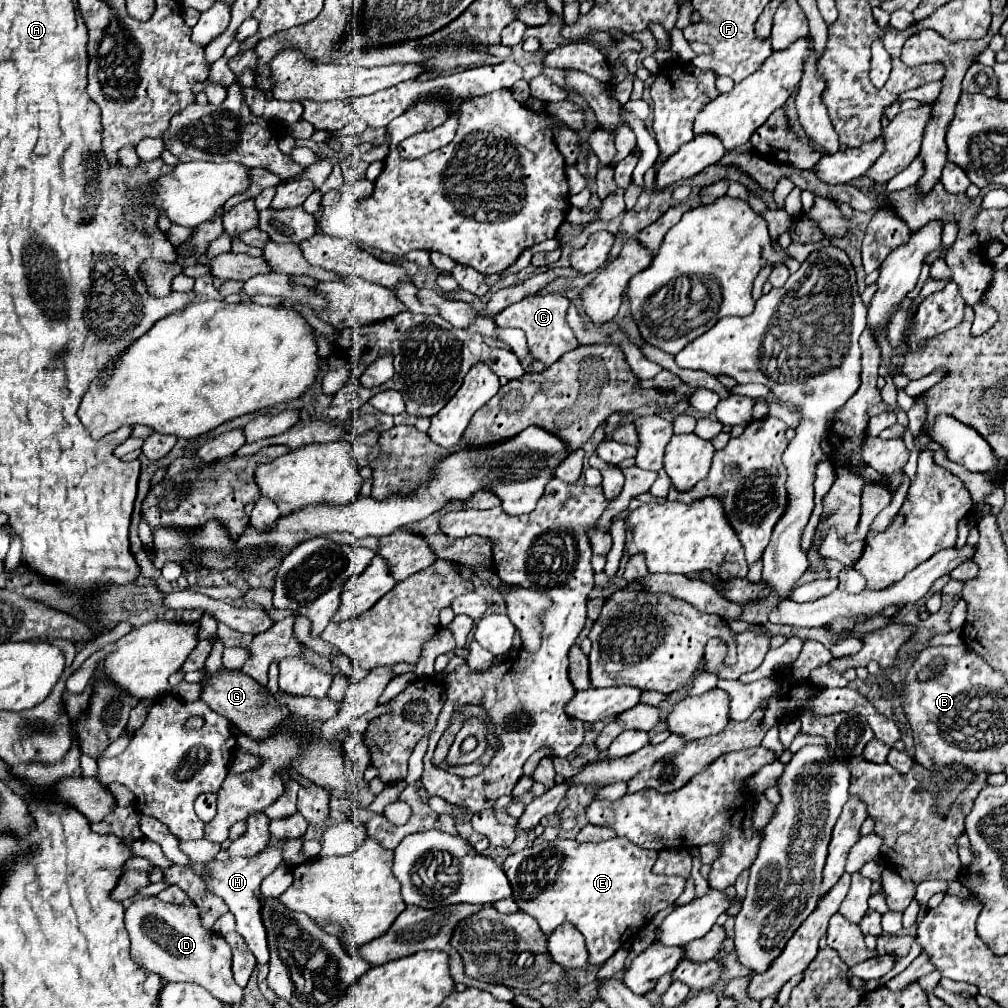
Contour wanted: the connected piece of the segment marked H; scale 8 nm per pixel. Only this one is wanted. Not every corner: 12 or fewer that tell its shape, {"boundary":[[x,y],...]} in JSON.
{"boundary":[[278,848],[214,860],[210,892],[236,916],[236,932],[268,964],[260,882],[282,862]]}

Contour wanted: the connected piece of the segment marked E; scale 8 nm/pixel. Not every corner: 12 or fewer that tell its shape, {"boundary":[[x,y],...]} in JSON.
{"boundary":[[626,838],[540,842],[504,872],[602,966],[685,888]]}

